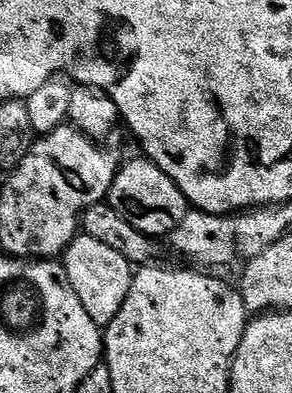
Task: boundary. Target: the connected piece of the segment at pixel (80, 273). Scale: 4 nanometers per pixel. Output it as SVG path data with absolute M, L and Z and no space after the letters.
M83 234L77 235L68 245L62 263L70 286L74 294L78 294L78 302L82 302L86 314L90 314L90 318L94 318L94 322L101 326L114 322L118 310L122 310L130 294L134 265L122 254L118 254L118 250L110 250L106 242L98 242Z

